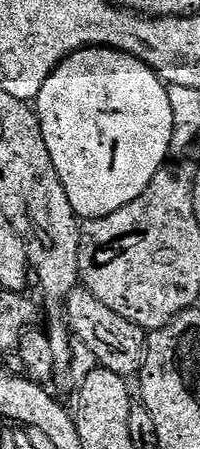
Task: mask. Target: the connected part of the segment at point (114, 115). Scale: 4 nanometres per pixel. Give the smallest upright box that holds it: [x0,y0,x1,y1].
[35,47,175,220]

